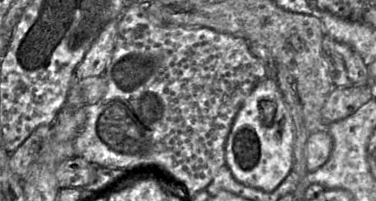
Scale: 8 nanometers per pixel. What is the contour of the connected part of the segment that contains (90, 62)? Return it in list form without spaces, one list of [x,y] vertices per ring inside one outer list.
[[[119,20],[105,25],[74,73],[74,83],[105,72],[116,44]]]

